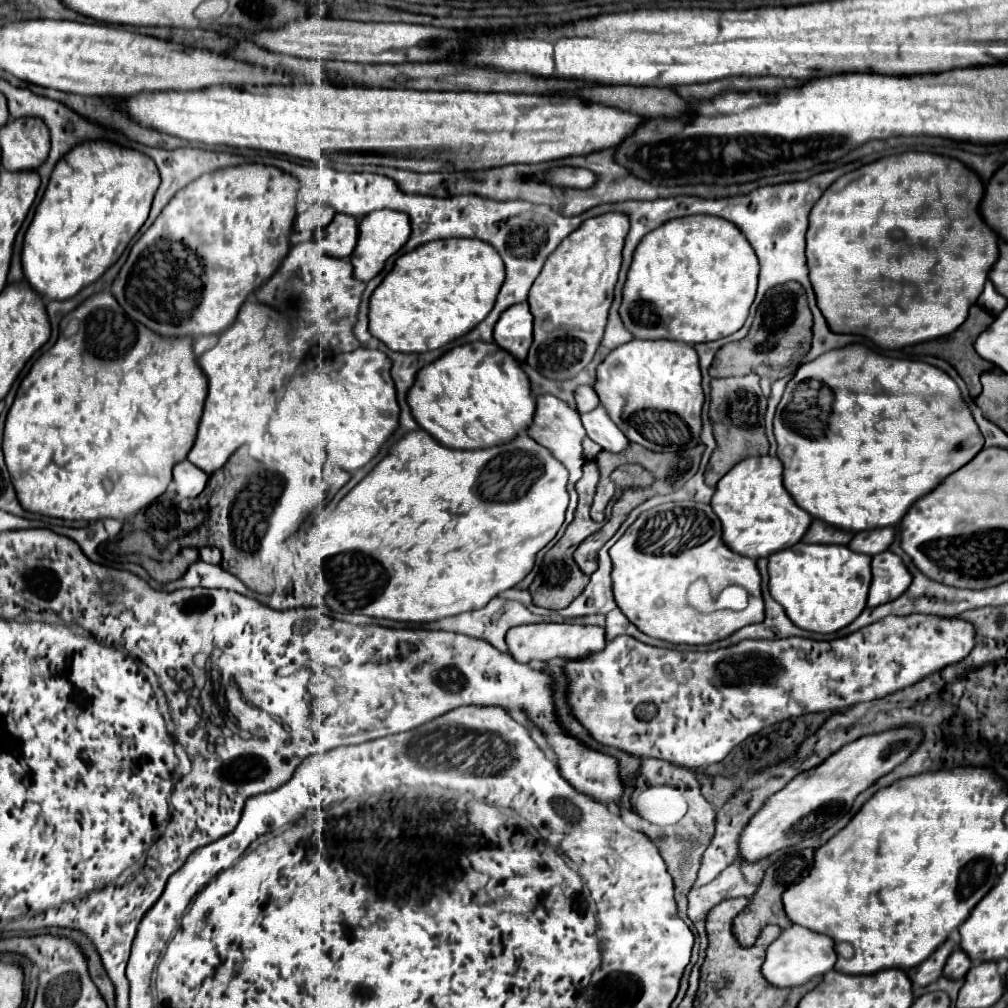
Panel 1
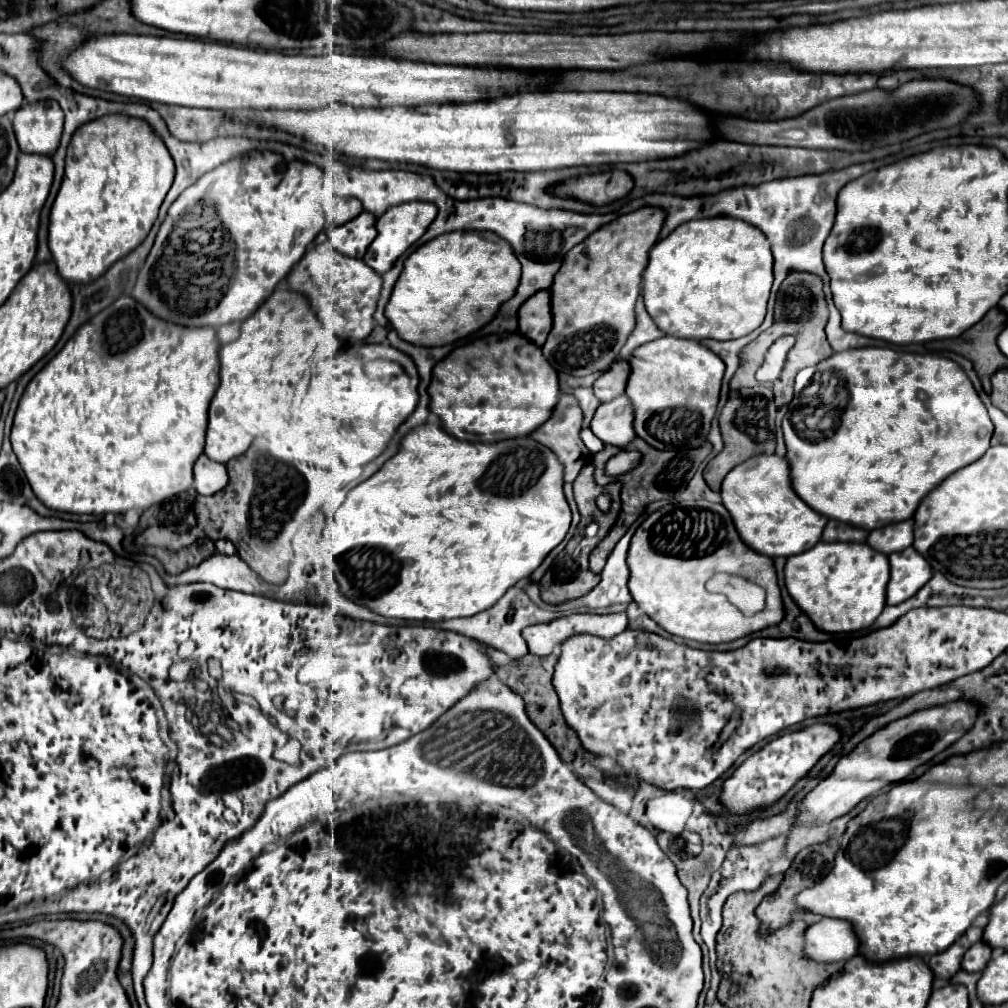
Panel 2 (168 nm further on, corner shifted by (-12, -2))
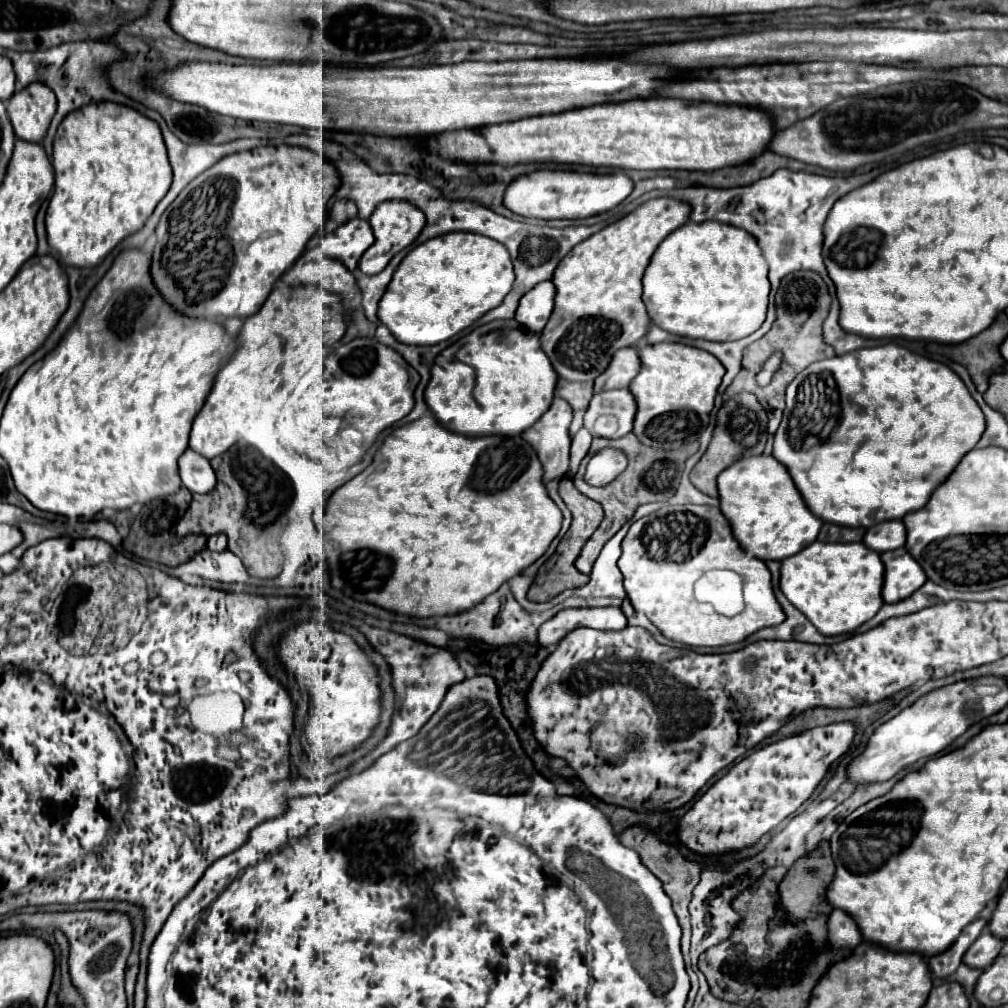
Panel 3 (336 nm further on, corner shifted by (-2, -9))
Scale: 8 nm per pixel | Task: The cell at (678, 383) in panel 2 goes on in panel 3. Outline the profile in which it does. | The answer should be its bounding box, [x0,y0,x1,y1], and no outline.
[628,342,724,450]

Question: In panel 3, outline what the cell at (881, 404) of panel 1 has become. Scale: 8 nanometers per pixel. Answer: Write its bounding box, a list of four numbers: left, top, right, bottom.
[774,344,984,528]

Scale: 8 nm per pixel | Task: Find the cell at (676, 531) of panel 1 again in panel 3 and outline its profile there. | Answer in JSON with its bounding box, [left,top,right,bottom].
[618,504,784,646]

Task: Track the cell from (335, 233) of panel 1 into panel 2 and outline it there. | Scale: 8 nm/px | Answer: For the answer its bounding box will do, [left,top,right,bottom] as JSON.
[330,211,376,259]

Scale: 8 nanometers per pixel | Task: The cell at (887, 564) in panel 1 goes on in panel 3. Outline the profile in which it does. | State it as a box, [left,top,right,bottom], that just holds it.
[880,550,926,604]

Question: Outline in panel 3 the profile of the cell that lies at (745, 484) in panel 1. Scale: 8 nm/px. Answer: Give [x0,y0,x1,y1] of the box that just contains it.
[718,454,822,562]

